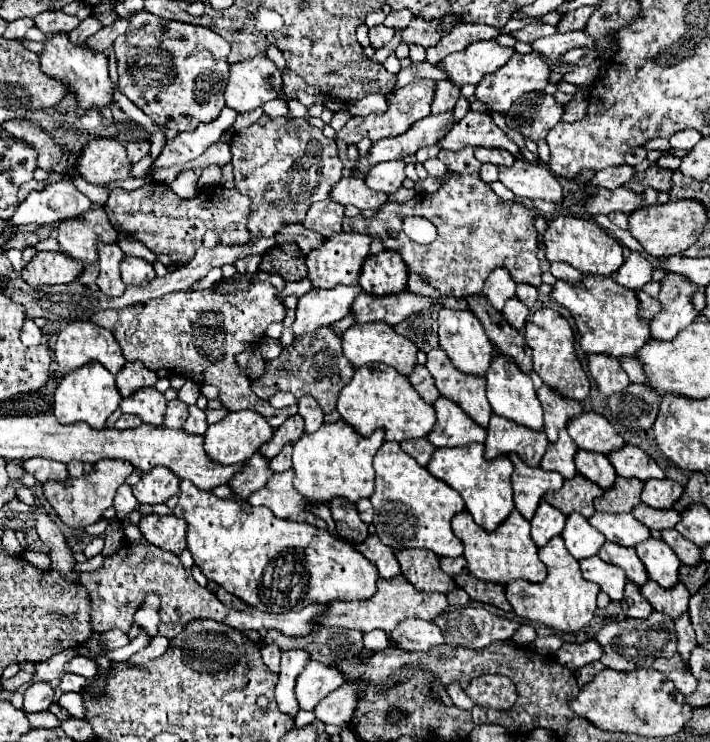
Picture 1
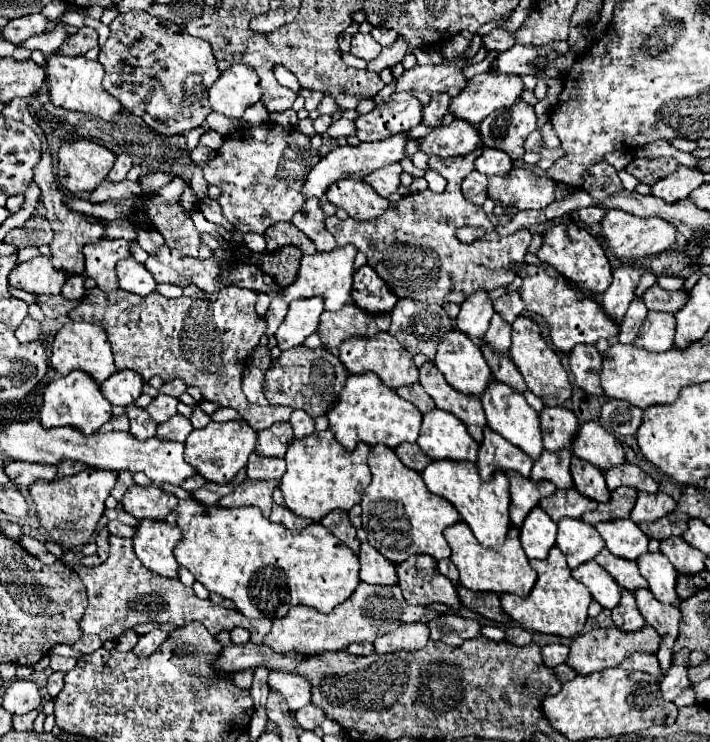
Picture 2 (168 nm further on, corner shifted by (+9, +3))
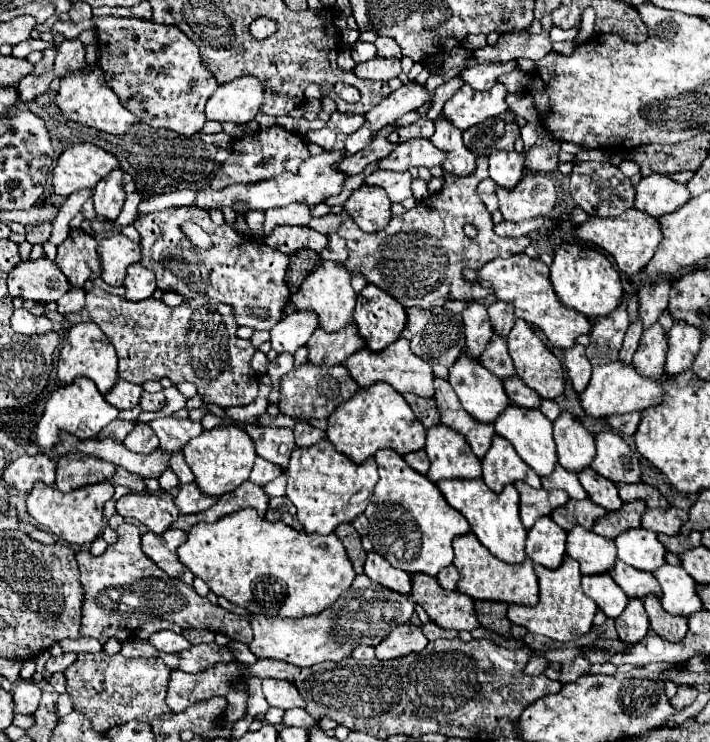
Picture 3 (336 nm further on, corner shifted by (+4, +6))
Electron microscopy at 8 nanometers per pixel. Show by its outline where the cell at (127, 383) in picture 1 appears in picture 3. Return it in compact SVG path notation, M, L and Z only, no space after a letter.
M118 379L118 383L106 393L106 401L118 409L132 409L138 405L142 393L144 393L142 385Z

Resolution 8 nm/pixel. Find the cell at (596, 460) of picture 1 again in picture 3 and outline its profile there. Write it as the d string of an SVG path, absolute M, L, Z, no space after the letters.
M592 467L578 471L578 479L586 489L588 497L594 503L602 505L606 511L616 511L618 507L622 507L622 499L618 497L618 487L610 479L604 479L602 475L598 475Z

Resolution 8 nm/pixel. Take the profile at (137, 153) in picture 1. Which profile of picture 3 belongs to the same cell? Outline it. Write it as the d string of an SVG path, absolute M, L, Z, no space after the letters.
M116 167L106 179L94 187L94 207L96 213L108 219L116 219L122 211L126 199L124 191L124 169Z

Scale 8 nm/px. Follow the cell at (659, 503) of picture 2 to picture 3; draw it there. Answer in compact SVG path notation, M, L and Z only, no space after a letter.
M668 507L668 509L646 509L642 515L642 527L656 531L656 533L666 533L666 535L676 535L682 527L682 523L686 521L686 511L676 509L676 507Z

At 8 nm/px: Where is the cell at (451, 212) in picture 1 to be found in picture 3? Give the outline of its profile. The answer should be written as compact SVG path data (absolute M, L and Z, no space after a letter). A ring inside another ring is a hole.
M476 155L476 168L472 175L458 177L450 171L444 171L444 187L438 193L432 193L426 199L418 201L414 209L402 215L394 215L382 231L364 233L362 229L358 229L358 225L354 225L346 211L340 215L328 213L320 219L312 219L308 227L320 233L338 233L340 237L344 237L348 249L346 267L350 269L350 273L362 273L366 281L390 293L404 307L430 309L444 305L450 299L486 299L488 295L492 295L492 289L482 287L478 281L468 281L462 271L472 269L478 273L480 267L488 261L522 253L530 245L530 239L526 235L508 239L494 233L490 213L486 211L486 207L482 207L482 201L478 199L474 189L480 181L487 178L488 157ZM466 223L478 227L478 237L470 239L464 235L462 227Z

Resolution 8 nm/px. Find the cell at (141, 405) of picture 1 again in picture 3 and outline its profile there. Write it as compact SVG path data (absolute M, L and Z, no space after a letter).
M136 421L132 433L128 433L128 437L124 439L124 445L136 453L150 453L158 447L158 437L148 423Z

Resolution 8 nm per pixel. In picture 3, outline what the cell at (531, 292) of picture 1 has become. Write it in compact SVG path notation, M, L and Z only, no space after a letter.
M496 301L488 307L488 313L490 313L490 319L494 323L494 331L502 337L506 337L510 333L510 329L514 327L514 307L510 303L504 303L504 301Z

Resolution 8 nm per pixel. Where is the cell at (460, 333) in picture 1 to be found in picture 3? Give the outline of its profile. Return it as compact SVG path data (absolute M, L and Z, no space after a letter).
M466 351L460 353L460 357L456 359L456 363L450 367L450 375L448 375L448 383L452 385L452 389L456 391L456 395L462 401L462 407L478 421L482 423L494 423L494 419L500 415L500 411L504 411L504 407L510 403L508 395L504 393L502 381L488 371L484 365L480 365L480 361L472 355L468 355Z

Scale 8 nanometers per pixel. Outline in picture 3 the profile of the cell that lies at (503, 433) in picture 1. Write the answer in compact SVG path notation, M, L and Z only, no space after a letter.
M494 435L492 447L482 459L482 471L484 483L496 493L500 493L504 485L514 481L526 481L534 489L540 487L540 477L534 475L534 469L526 467L526 463L518 459L514 447L510 447L510 443L506 443L506 439L502 439L500 435Z

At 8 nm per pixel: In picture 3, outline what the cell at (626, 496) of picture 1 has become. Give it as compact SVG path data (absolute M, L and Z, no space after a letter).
M642 499L628 501L622 505L622 509L610 511L602 519L598 519L594 523L594 531L598 535L614 539L614 535L620 535L622 531L626 531L630 527L640 527L642 511L646 511L646 503Z

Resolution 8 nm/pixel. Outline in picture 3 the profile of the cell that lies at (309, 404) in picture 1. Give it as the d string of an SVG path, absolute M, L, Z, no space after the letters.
M296 421L294 435L296 435L296 445L298 445L298 447L310 447L310 445L314 445L318 439L324 439L324 437L326 437L324 431L312 427L308 421Z

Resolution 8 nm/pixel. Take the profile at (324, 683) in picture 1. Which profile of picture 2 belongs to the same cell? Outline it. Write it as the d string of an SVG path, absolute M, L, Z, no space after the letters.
M271 672L267 678L267 686L271 692L281 694L291 712L297 712L301 706L307 706L311 702L311 688L305 678L291 672Z

